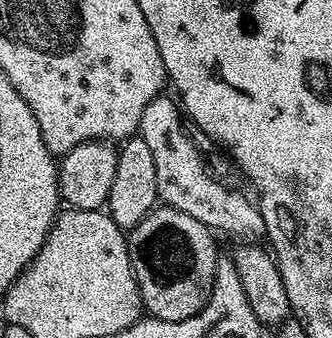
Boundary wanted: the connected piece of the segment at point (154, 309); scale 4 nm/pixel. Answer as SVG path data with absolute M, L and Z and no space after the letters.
M164 203L158 204L140 223L128 230L131 267L148 316L164 321L182 321L203 311L215 283L219 260L216 239L214 230L199 223L199 219L191 219L191 215L183 215L183 211Z

